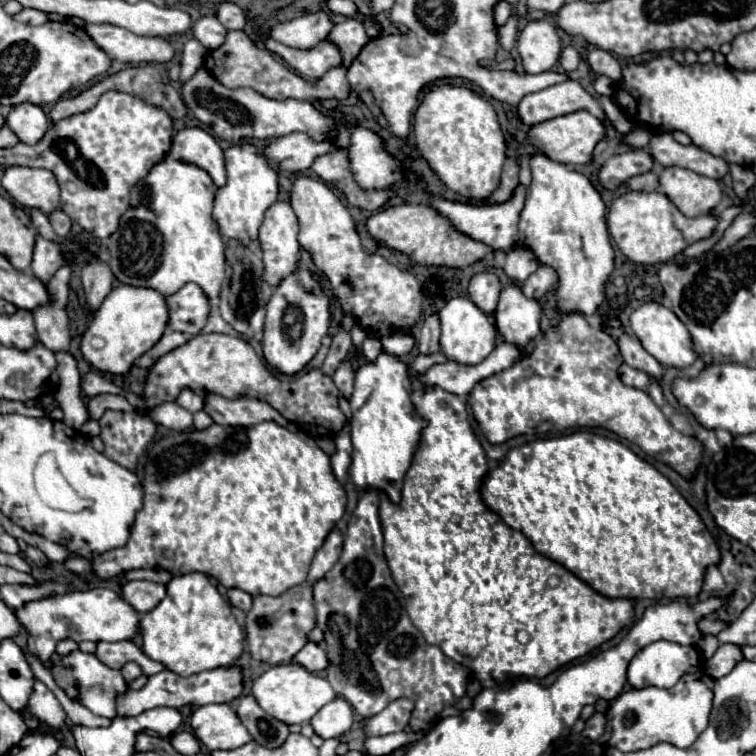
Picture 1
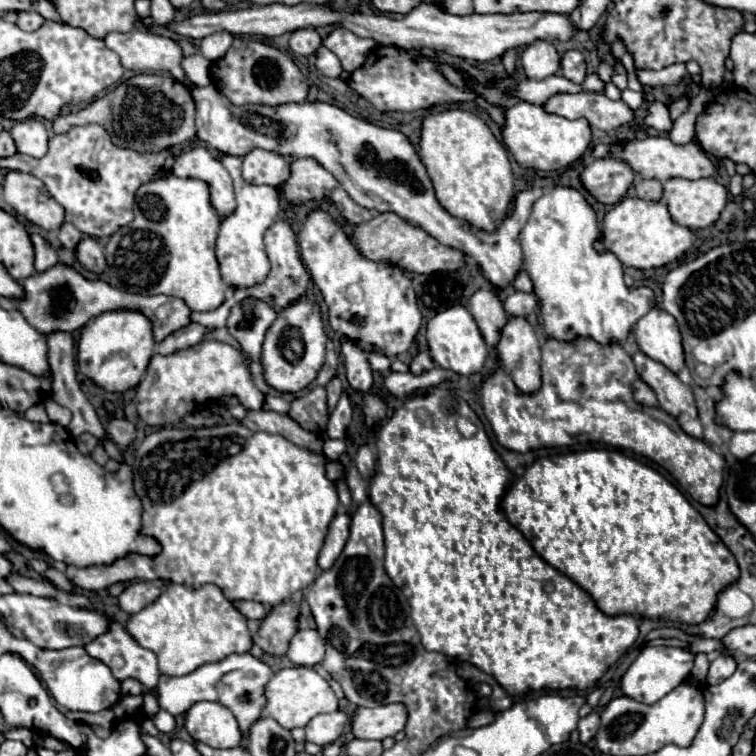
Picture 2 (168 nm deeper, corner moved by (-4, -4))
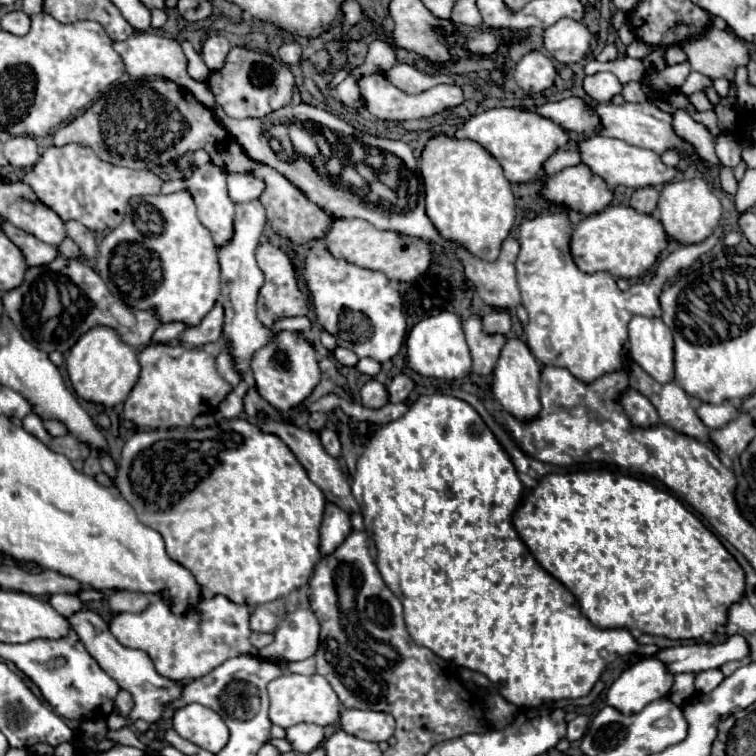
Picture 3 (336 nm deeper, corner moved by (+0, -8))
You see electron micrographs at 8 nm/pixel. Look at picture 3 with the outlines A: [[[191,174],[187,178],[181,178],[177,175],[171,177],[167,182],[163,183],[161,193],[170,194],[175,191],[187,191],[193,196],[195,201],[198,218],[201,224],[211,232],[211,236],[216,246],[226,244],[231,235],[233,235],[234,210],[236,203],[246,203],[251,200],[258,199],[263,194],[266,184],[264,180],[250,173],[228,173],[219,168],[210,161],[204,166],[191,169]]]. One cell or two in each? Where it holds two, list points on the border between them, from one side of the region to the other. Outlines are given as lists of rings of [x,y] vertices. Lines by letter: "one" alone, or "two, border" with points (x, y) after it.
A: two, border (228, 173), (226, 180), (227, 194), (235, 203)

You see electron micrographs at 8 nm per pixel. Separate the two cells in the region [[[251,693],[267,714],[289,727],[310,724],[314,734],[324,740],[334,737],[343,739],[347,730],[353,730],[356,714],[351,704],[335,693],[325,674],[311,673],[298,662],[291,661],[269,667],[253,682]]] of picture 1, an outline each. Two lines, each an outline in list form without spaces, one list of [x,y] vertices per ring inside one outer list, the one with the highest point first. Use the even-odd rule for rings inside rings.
[[[294,661],[269,667],[253,682],[251,693],[264,712],[288,724],[289,727],[309,724],[320,708],[337,697],[325,674],[311,673]]]
[[[343,696],[335,697],[317,711],[317,714],[311,718],[310,725],[324,740],[328,738],[340,737],[345,738],[343,734],[347,730],[353,730],[352,724],[356,714],[351,704]]]

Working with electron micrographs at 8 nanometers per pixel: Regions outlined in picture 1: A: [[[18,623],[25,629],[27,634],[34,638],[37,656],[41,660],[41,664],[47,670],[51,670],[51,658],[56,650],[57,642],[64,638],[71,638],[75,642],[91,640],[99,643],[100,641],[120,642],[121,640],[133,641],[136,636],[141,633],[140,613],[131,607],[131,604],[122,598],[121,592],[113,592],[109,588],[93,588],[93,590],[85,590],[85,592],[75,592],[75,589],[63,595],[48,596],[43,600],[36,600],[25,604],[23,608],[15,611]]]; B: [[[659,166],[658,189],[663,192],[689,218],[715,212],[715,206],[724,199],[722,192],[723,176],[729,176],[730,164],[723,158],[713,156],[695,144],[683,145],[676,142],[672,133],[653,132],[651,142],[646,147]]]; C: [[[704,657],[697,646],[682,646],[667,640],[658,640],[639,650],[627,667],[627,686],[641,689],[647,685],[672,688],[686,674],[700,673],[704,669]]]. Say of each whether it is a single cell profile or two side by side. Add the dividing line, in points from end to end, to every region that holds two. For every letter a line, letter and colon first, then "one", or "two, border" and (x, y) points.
A: one
B: two, border (659, 168), (668, 165), (684, 167), (721, 182)
C: one

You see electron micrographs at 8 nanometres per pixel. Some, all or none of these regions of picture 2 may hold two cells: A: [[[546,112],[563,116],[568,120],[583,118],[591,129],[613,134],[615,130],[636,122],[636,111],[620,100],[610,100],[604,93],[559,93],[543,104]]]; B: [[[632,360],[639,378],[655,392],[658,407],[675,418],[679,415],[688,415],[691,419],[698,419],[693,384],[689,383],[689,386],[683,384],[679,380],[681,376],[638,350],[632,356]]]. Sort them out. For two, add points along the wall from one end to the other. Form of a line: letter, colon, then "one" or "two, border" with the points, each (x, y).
A: one
B: one

